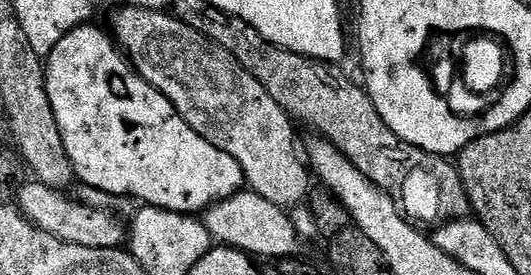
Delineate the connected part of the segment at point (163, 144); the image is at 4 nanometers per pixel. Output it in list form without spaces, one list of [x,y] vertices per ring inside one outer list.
[[[92,25],[79,26],[66,36],[62,36],[62,40],[58,40],[58,44],[46,59],[46,81],[50,104],[54,108],[54,116],[58,120],[62,140],[66,144],[66,156],[70,156],[70,164],[74,168],[77,179],[81,183],[84,181],[86,185],[93,186],[96,190],[101,190],[104,194],[117,194],[120,198],[137,198],[144,206],[156,206],[159,210],[169,210],[175,214],[189,216],[203,215],[204,211],[209,210],[214,204],[239,194],[241,190],[245,189],[244,173],[238,160],[234,160],[234,156],[214,148],[214,144],[210,144],[205,138],[198,136],[198,132],[194,132],[194,128],[190,128],[190,124],[186,124],[186,120],[182,120],[182,116],[176,111],[174,104],[170,104],[170,100],[166,100],[166,96],[162,96],[162,92],[158,92],[149,82],[142,80],[142,76],[133,70],[132,63],[124,57],[115,41],[107,33],[104,35],[98,27]]]

